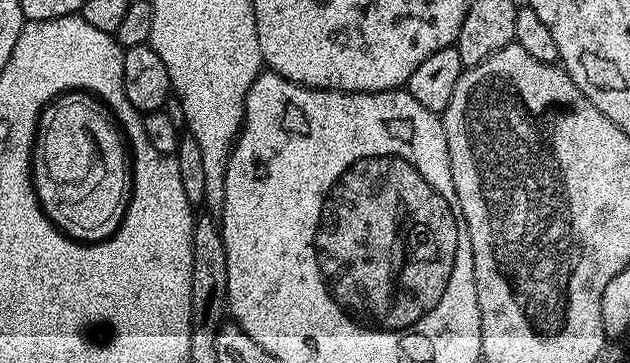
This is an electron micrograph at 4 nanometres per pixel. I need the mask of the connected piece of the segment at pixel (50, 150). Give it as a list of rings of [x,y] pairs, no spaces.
[[[72,91],[43,110],[32,147],[32,176],[46,217],[68,237],[97,243],[113,234],[129,202],[132,177],[123,134],[101,100]]]

